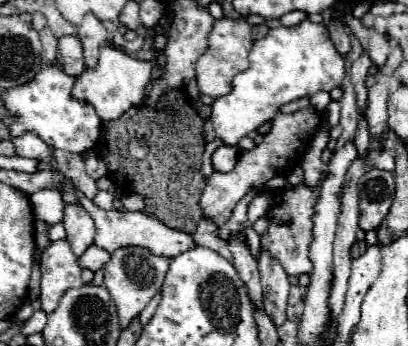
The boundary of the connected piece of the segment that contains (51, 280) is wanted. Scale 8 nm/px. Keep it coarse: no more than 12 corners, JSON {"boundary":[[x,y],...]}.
{"boundary":[[68,241],[42,253],[42,309],[52,313],[64,291],[82,287]]}

